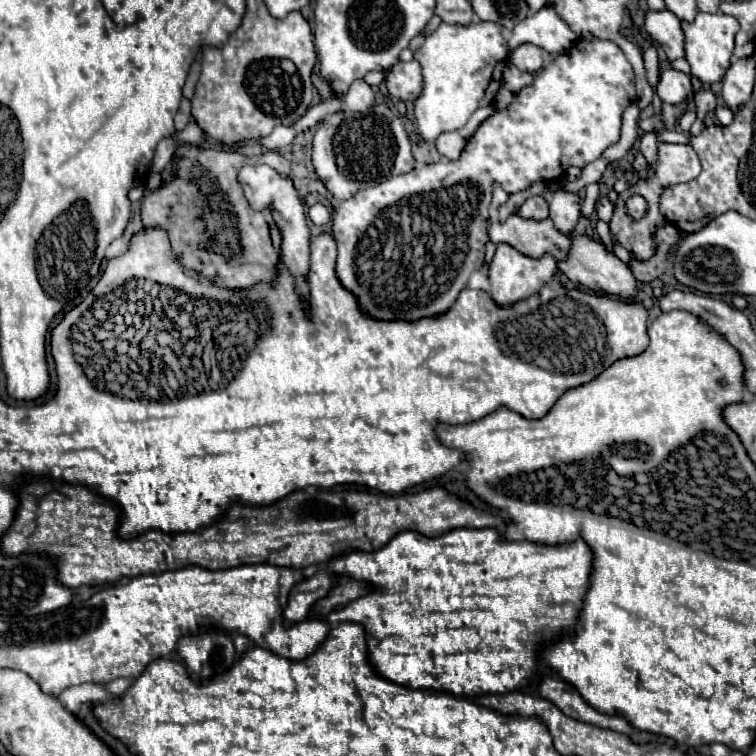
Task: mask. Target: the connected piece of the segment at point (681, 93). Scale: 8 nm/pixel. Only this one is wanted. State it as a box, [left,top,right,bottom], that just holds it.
[658,68,692,104]

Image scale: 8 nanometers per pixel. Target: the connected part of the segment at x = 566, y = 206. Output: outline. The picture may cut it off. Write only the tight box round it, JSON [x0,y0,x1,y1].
[550,180,580,234]

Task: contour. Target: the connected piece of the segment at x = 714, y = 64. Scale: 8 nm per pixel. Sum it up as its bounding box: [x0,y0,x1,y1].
[680,12,740,84]

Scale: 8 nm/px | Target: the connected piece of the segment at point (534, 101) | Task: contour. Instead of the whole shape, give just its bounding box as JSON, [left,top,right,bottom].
[334,38,636,320]

